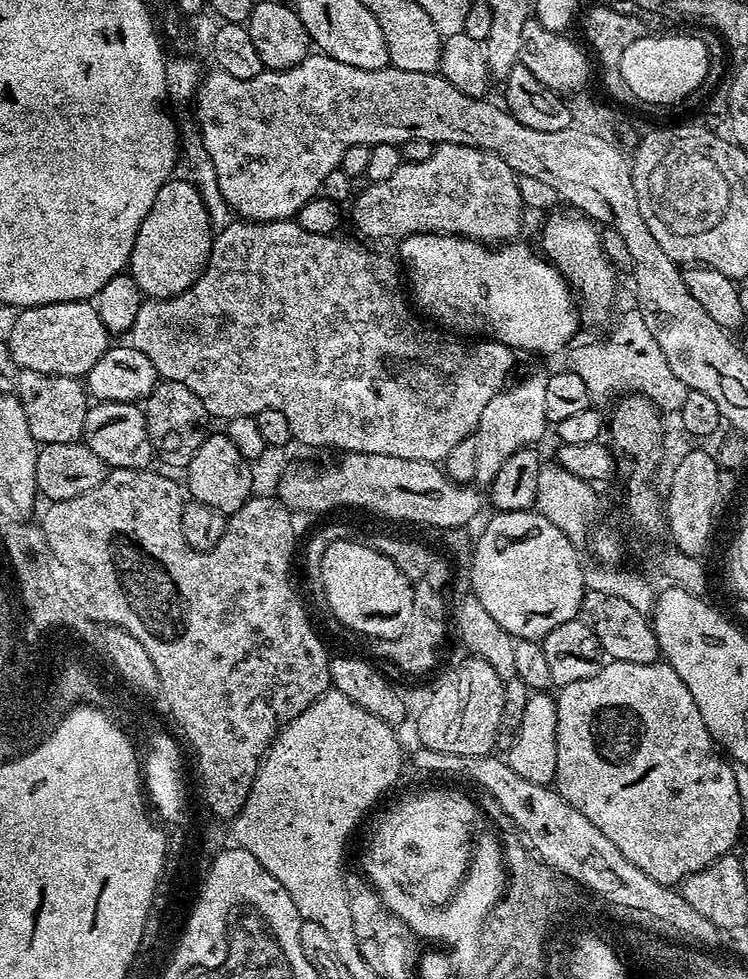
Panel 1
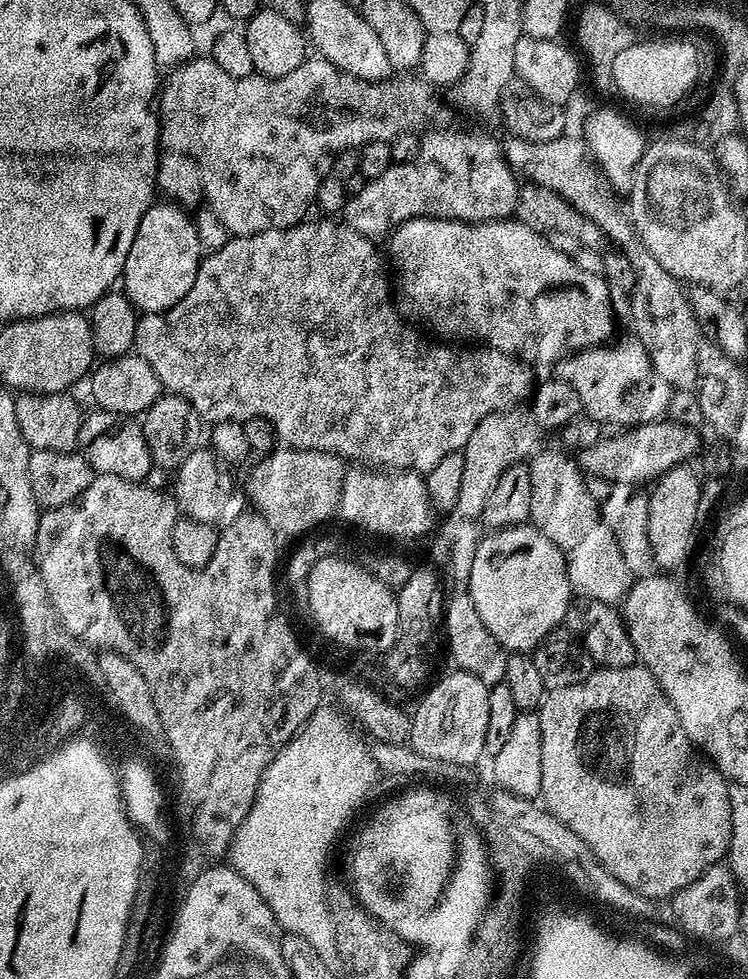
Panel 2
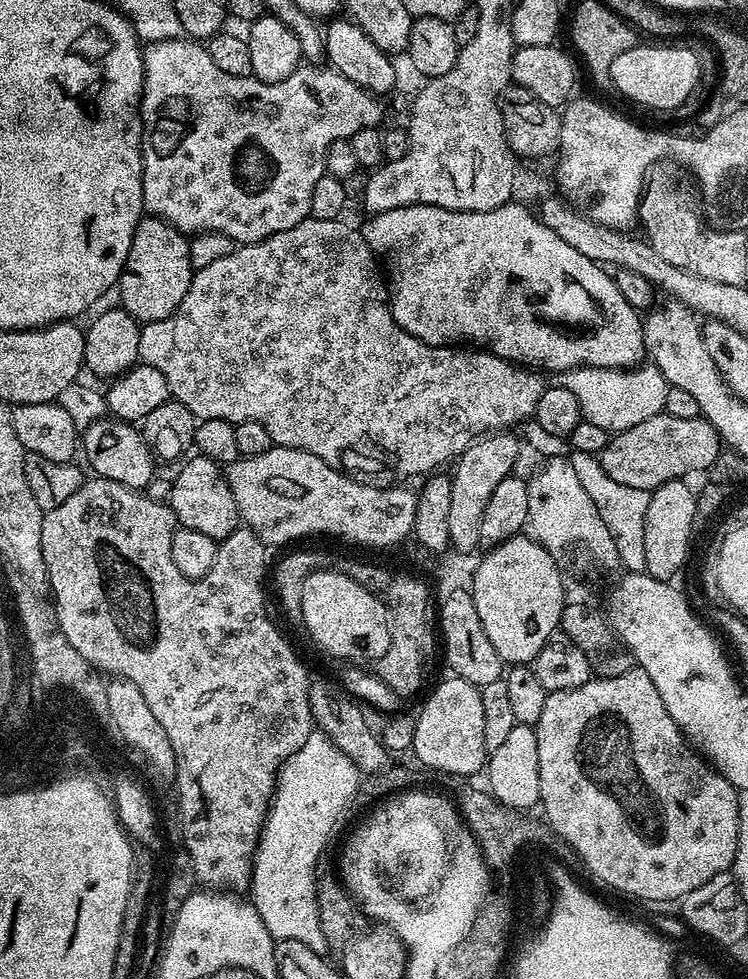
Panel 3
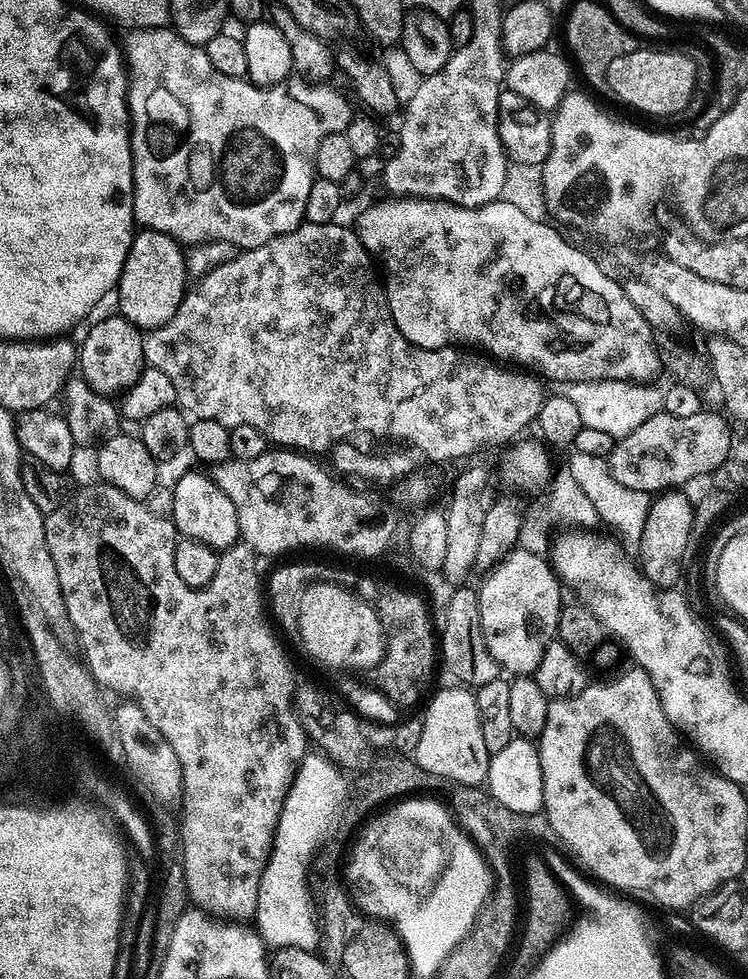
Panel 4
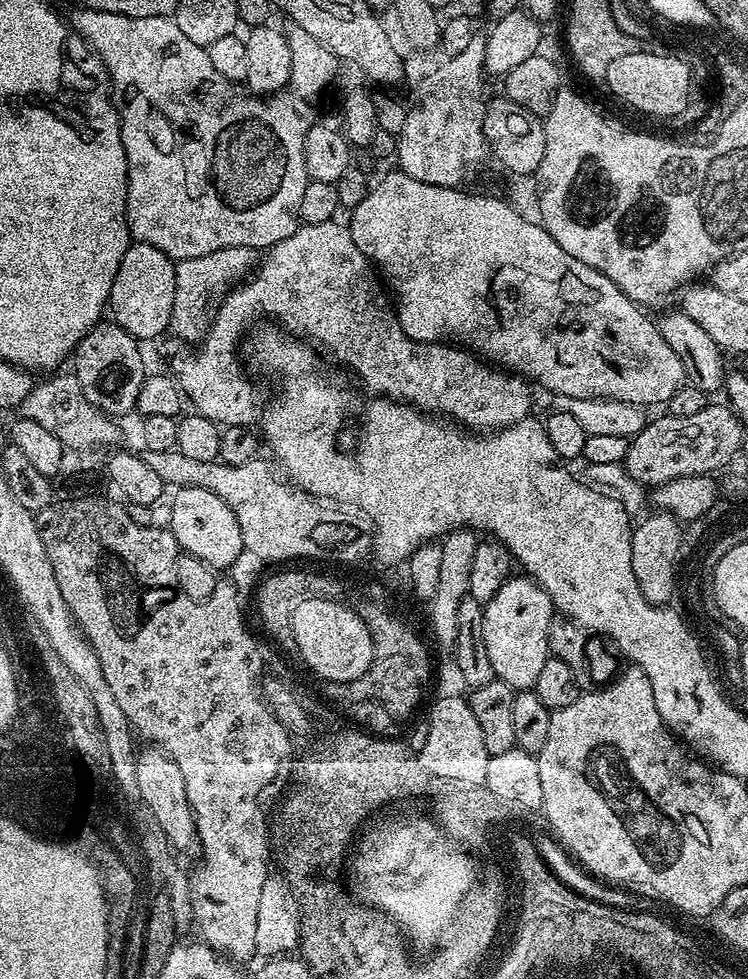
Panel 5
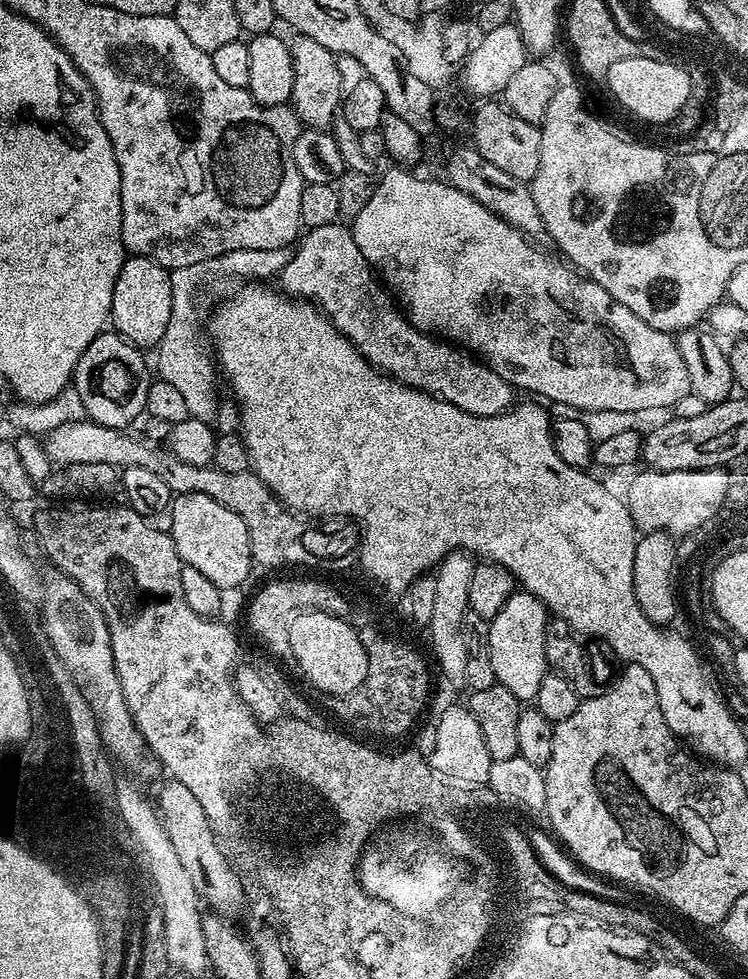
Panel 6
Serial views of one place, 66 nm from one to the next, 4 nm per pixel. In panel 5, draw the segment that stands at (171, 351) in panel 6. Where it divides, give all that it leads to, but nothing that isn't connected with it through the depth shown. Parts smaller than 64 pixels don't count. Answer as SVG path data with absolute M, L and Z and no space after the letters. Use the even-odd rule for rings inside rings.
M226 247L204 254L199 258L179 260L175 263L174 307L168 323L169 333L189 344L197 343L211 323L210 296L212 292L225 289L228 285L243 279L257 265L260 254L250 247Z

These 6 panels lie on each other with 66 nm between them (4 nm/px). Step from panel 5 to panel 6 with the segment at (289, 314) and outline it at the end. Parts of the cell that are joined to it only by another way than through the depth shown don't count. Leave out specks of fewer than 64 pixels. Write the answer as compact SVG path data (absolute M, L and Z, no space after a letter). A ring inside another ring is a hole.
M342 224L318 226L303 233L293 257L278 275L279 281L288 284L287 295L317 305L374 367L394 380L429 392L475 416L493 416L513 407L512 385L494 374L492 368L451 343L419 332L408 321L362 250L358 250L351 231Z

